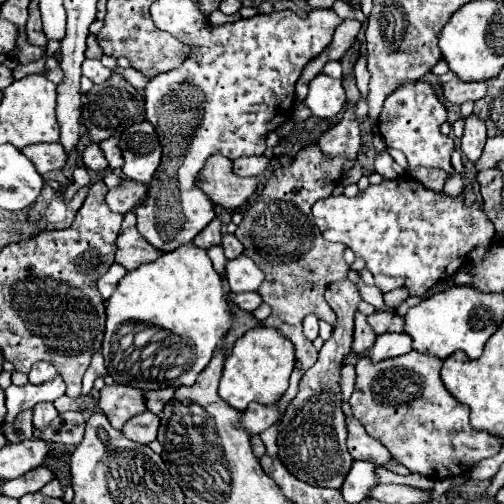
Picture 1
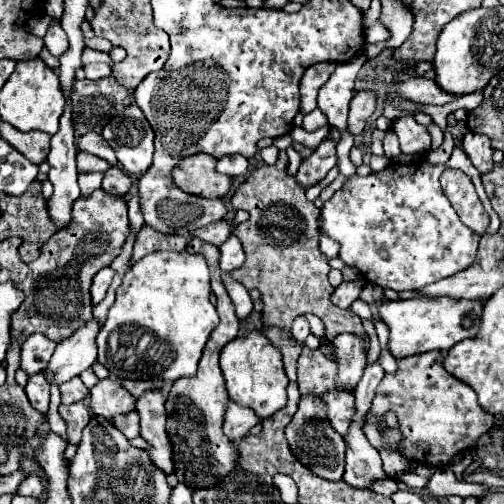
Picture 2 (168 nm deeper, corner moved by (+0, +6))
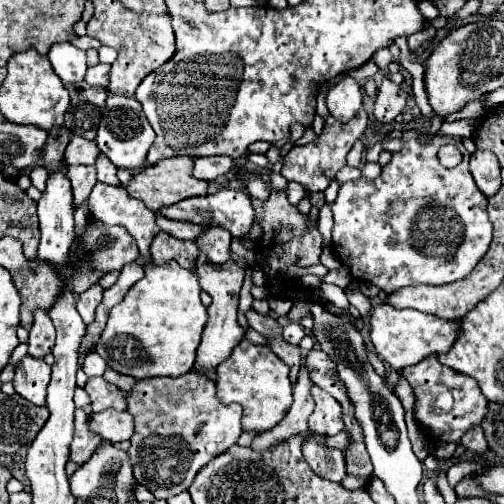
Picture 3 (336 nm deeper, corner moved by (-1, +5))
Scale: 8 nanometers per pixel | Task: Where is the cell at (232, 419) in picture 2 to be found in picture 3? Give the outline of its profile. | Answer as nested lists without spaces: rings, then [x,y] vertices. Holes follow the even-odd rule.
[[[195,371],[175,379],[143,379],[127,393],[127,405],[127,411],[135,419],[135,435],[131,437],[129,449],[133,475],[157,499],[169,499],[185,491],[193,483],[195,473],[235,445],[243,433],[241,405],[221,403],[213,381]]]

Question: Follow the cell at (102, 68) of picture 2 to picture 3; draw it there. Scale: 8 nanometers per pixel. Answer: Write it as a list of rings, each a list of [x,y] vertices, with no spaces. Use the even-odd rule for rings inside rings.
[[[99,63],[95,67],[89,67],[87,69],[87,75],[85,75],[85,81],[89,85],[107,87],[107,83],[109,83],[109,69],[111,69],[111,65],[105,65],[105,63]]]

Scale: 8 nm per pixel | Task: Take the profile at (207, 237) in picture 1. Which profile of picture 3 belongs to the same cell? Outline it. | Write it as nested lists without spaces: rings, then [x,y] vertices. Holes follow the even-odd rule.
[[[199,253],[197,257],[197,275],[203,291],[207,291],[213,297],[213,303],[209,305],[209,323],[205,325],[205,333],[201,339],[201,345],[197,349],[197,365],[193,367],[197,373],[213,379],[217,365],[229,355],[229,351],[243,339],[245,329],[237,321],[237,307],[239,307],[239,291],[243,285],[245,271],[241,267],[215,267],[209,263],[205,253]]]

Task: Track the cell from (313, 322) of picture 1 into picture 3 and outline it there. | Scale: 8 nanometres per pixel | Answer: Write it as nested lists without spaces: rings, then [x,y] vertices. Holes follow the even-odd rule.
[[[289,323],[283,327],[283,337],[285,337],[285,341],[299,345],[299,341],[305,337],[305,329],[301,327],[301,323]]]

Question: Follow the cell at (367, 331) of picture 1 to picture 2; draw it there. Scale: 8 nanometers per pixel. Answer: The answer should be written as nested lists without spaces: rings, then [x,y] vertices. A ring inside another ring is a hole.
[[[338,334],[332,340],[332,350],[334,350],[334,360],[338,364],[336,388],[354,392],[366,368],[366,354],[362,348],[362,340],[354,334]]]

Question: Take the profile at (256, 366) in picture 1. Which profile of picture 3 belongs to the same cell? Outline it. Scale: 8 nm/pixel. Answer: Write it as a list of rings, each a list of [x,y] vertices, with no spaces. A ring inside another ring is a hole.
[[[241,341],[231,355],[217,367],[217,397],[223,403],[239,403],[243,407],[243,429],[263,433],[275,427],[291,407],[289,367],[269,349]]]

